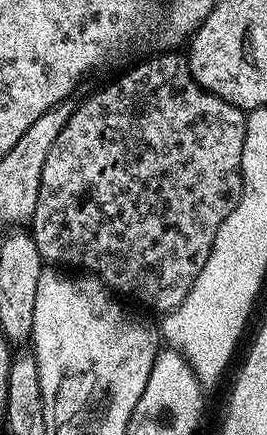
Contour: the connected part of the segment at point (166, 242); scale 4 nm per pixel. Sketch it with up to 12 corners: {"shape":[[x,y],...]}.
{"shape":[[157,53],[43,161],[42,260],[168,313],[239,205],[246,112]]}

